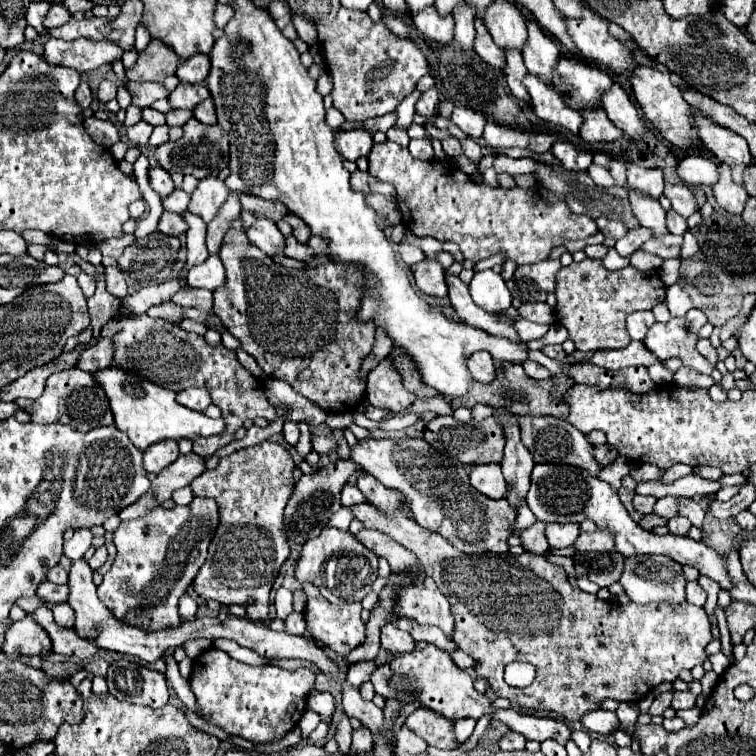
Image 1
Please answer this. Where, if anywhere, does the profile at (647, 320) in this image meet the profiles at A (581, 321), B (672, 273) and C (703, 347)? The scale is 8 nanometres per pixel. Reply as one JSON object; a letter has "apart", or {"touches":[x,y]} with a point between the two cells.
{"A":{"touches":[626,319]},"B":"apart","C":"apart"}

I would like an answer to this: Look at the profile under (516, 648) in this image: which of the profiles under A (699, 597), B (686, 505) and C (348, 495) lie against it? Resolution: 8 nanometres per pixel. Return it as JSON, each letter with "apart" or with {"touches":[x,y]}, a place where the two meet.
{"A":{"touches":[694,604]},"B":"apart","C":{"touches":[358,503]}}

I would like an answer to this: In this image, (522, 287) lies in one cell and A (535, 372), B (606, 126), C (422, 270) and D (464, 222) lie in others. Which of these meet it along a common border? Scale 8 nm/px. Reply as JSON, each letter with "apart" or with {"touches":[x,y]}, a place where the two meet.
{"A":"apart","B":"apart","C":"apart","D":{"touches":[532,263]}}

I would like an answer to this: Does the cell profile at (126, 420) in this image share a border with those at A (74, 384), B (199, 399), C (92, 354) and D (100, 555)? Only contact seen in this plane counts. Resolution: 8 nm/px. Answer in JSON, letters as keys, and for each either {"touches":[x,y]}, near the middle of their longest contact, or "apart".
{"A":{"touches":[106,396]},"B":{"touches":[185,405]},"C":{"touches":[101,370]},"D":"apart"}

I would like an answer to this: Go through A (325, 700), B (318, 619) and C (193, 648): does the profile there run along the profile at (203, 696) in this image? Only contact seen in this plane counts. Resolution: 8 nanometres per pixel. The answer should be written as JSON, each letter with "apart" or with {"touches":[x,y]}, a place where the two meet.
{"A":{"touches":[306,701]},"B":"apart","C":{"touches":[203,651]}}

